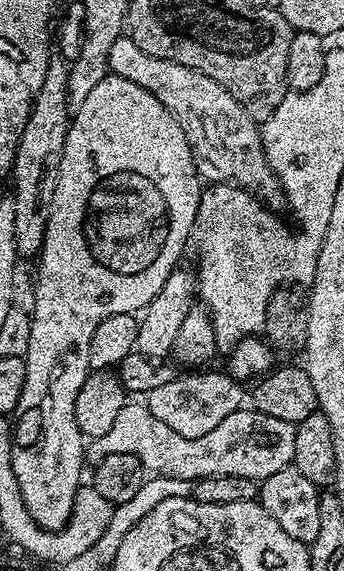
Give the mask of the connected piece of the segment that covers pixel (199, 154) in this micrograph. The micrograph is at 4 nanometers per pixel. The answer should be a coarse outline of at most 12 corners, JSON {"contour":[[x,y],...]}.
{"contour":[[126,35],[111,76],[174,115],[205,182],[273,211],[284,190],[257,118],[221,85]]}

